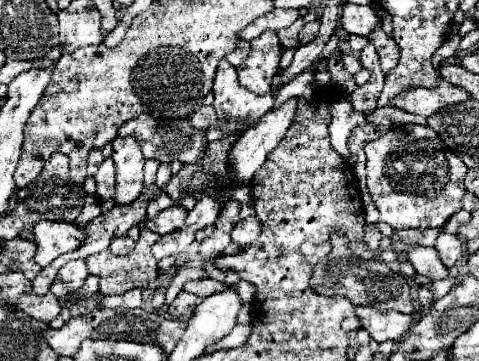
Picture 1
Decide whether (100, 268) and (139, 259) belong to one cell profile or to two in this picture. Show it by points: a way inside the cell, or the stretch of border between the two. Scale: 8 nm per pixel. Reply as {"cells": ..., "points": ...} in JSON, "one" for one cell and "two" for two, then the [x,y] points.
{"cells":"one","points":[[119,264]]}

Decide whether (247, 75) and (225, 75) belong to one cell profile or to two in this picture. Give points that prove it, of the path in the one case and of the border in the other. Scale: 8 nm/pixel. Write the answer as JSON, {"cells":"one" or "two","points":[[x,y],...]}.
{"cells":"two","points":[[237,67],[238,82],[244,88],[253,92],[253,95],[258,96],[271,92],[272,80],[279,75]]}

